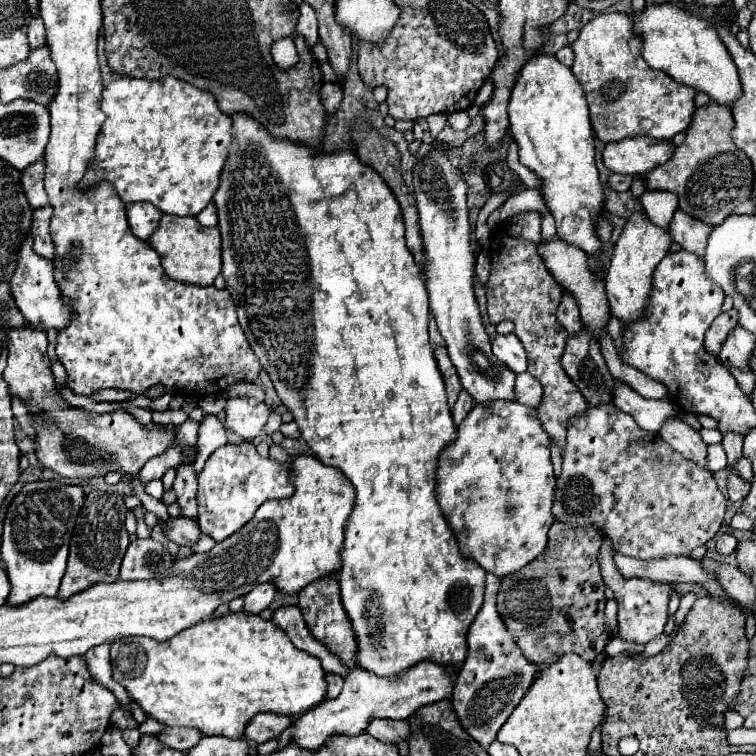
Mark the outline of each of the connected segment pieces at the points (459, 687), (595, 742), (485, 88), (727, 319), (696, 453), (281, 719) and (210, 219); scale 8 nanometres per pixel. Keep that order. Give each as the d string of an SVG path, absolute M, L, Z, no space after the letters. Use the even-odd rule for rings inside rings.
M486 574L484 604L468 628L468 634L466 634L468 654L458 672L458 680L452 692L452 706L462 728L484 750L494 742L500 726L512 714L516 702L520 702L520 698L524 696L524 690L528 690L538 670L536 664L528 662L524 654L520 654L518 646L514 644L514 636L508 634L508 630L504 630L504 622L500 620L496 610L498 586L500 586L500 578L496 578L494 574Z
M605 713L604 719L602 722L594 729L591 735L591 741L588 746L588 754L596 754L596 752L600 752L601 747L601 729L606 720L607 713Z
M488 79L480 88L477 97L475 99L475 104L479 107L483 106L490 99L492 92L493 92L493 85L491 79Z
M732 308L730 312L720 314L720 316L712 322L712 326L708 328L708 332L706 332L706 342L704 342L706 350L708 350L710 354L718 354L720 348L722 348L722 344L726 342L728 334L734 330L736 324L738 324L738 314L736 314L734 308Z
M674 418L674 420L668 420L662 430L660 430L660 436L670 442L670 446L680 452L684 458L696 462L700 468L706 468L706 444L702 440L702 436L692 430L686 422Z
M258 712L246 724L244 738L262 744L262 742L266 742L270 738L278 738L282 734L282 730L288 728L288 726L290 726L288 716L280 716L280 714L274 714L274 712Z
M210 202L198 216L198 222L206 228L212 228L212 226L218 226L218 212L216 212L216 204Z

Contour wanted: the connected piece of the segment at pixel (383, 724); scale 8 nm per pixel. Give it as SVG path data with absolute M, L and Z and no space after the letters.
M380 718L380 720L372 720L366 728L368 734L372 734L374 738L382 740L382 742L392 742L396 744L400 738L408 738L408 722L404 720L388 720L388 718Z

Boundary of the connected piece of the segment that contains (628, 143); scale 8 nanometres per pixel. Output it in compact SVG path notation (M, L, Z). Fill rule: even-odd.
M636 136L636 138L626 138L620 142L606 144L602 156L610 172L644 176L652 168L668 162L674 150L676 146L668 140Z

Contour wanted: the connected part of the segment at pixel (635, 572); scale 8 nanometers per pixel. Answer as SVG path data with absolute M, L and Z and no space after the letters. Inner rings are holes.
M622 554L614 556L616 568L624 578L648 578L654 582L698 582L714 596L726 596L712 578L700 570L700 562L692 558L654 558L654 560L634 560Z

